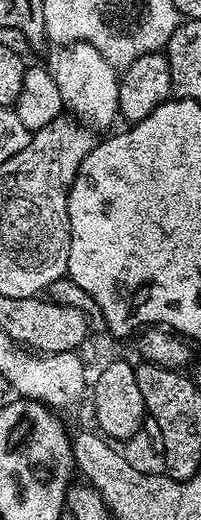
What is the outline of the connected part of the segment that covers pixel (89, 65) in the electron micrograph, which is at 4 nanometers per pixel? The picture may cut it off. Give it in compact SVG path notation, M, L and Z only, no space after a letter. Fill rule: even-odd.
M84 41L61 45L54 51L56 53L51 57L49 68L55 75L57 91L61 91L64 110L80 125L86 125L95 131L107 128L110 130L112 128L110 125L120 116L118 109L120 74L116 66L111 65L109 59L105 59L105 55L97 51L97 47Z

